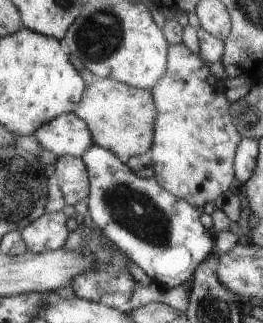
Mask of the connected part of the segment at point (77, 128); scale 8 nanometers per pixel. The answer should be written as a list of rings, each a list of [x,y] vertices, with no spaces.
[[[76,112],[62,114],[44,124],[35,136],[43,150],[51,151],[59,157],[73,155],[82,158],[94,144],[88,122],[79,118]]]

